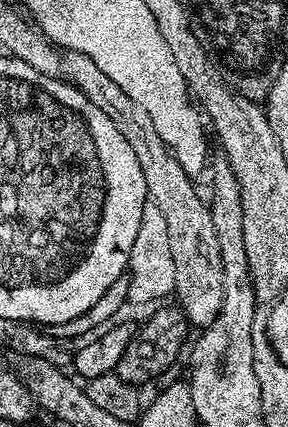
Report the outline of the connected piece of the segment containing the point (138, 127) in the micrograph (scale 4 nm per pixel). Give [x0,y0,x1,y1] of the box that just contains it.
[62,50,223,328]

